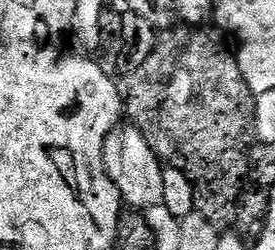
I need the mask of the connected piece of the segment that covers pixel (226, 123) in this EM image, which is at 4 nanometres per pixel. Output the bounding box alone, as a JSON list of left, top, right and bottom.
[121,26,257,228]

